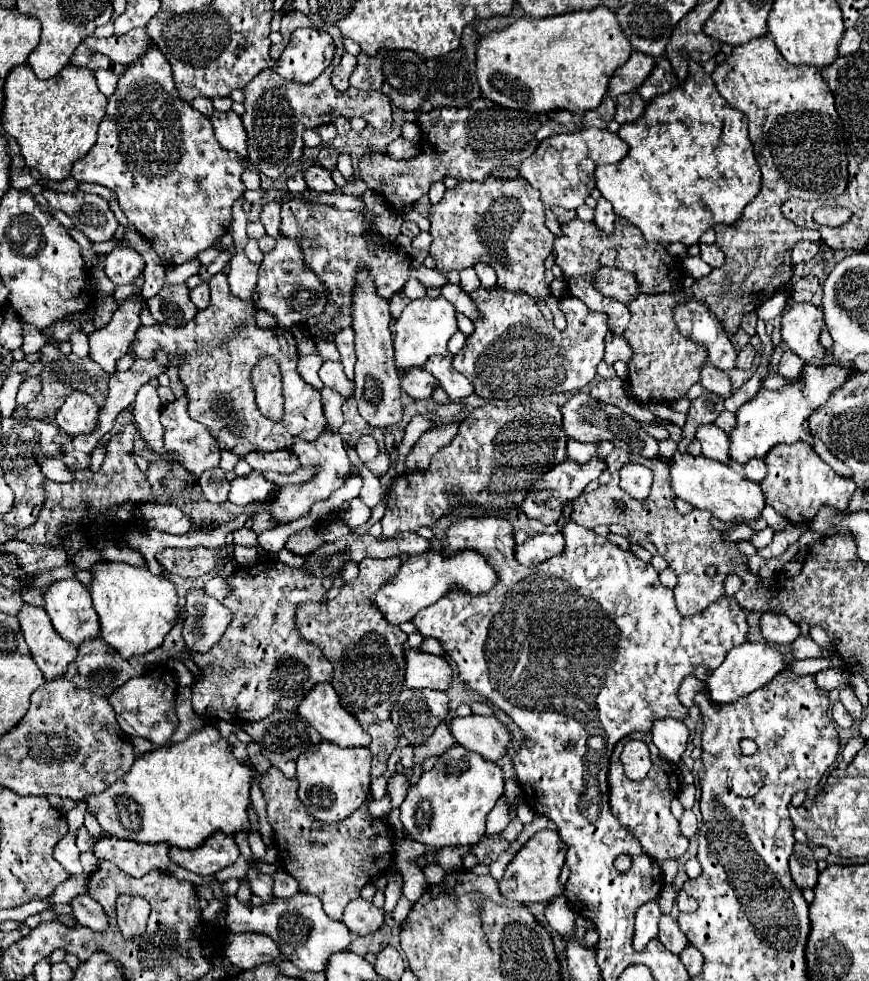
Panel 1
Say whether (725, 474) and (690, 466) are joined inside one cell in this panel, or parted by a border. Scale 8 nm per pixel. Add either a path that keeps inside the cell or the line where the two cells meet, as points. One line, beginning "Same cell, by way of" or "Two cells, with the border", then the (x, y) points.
Same cell, by way of (709, 470)

